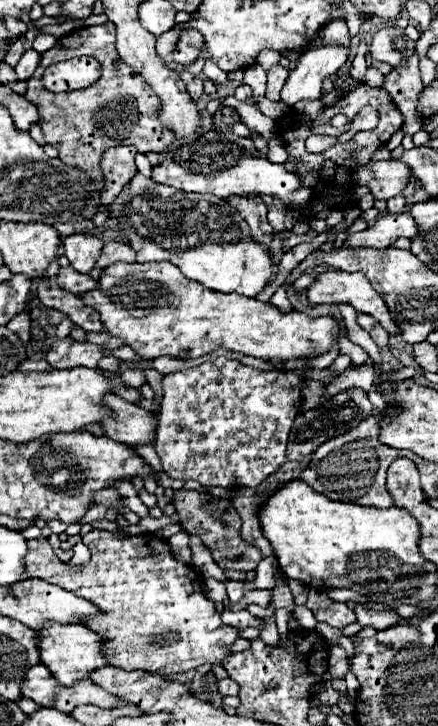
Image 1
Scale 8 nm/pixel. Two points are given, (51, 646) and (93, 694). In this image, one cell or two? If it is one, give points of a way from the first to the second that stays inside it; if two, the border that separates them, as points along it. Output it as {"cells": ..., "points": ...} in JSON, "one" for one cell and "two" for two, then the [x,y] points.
{"cells":"two","points":[[40,662],[64,686],[71,686],[81,679],[89,678]]}

